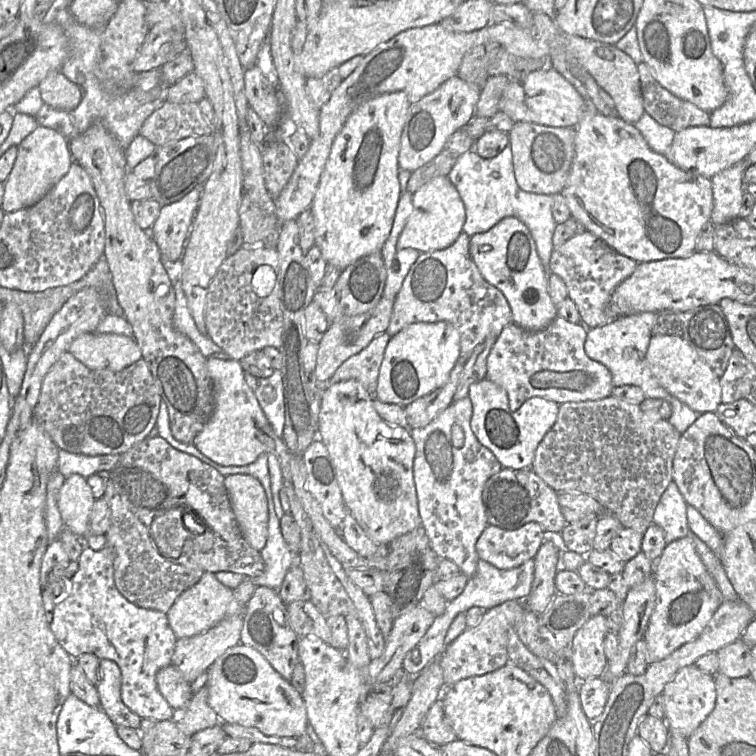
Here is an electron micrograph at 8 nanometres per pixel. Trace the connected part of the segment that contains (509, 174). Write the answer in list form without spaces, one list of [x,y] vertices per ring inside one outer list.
[[[510,142],[493,158],[482,158],[474,149],[459,155],[448,178],[456,187],[465,206],[463,232],[471,237],[488,231],[505,217],[516,217],[529,229],[541,263],[548,271],[554,248],[552,237],[557,224],[552,214],[553,196],[526,192],[519,187],[514,174]]]

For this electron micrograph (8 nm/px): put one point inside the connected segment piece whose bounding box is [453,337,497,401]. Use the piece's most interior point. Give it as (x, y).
(474, 370)

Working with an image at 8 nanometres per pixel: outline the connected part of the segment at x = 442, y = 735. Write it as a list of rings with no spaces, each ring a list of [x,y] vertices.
[[[441,697],[433,703],[427,712],[421,724],[419,734],[437,747],[457,739],[456,734],[445,720],[444,705]]]

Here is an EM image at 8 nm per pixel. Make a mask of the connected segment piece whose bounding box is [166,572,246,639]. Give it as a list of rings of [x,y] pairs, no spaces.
[[[204,572],[195,585],[185,590],[176,599],[166,616],[178,639],[189,638],[214,627],[229,615],[243,614],[244,618],[245,607],[235,600],[233,589],[220,583],[214,573]]]

